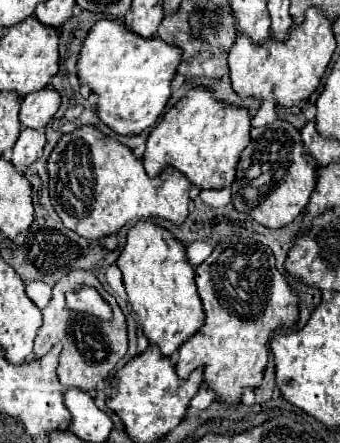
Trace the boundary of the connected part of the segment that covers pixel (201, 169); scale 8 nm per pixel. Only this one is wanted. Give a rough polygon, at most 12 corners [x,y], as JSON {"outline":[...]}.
{"outline":[[193,88],[151,130],[145,172],[227,188],[247,110]]}

